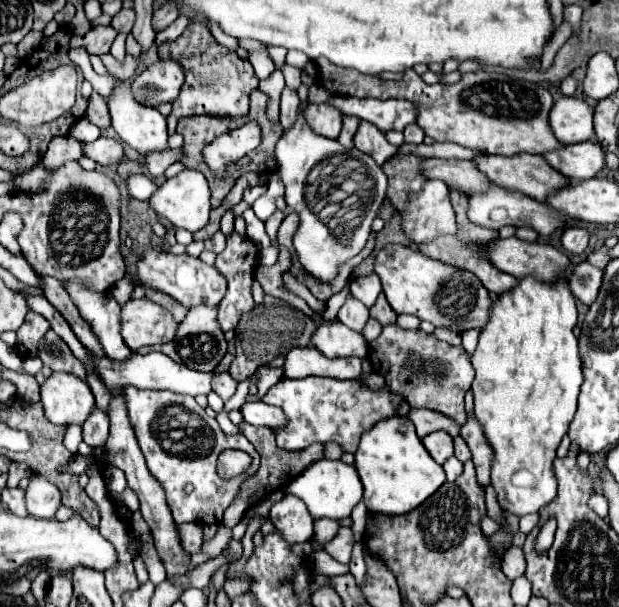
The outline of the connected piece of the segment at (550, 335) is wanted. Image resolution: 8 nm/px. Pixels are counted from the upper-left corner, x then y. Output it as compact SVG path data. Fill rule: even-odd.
M524 276L510 292L500 294L488 314L488 324L480 330L478 346L472 354L472 366L476 378L472 382L474 410L482 426L486 428L486 438L494 448L492 464L492 486L498 492L500 508L510 510L516 516L526 516L538 512L542 506L550 504L556 496L556 480L552 472L552 460L556 458L556 448L562 436L568 432L568 424L576 412L576 400L580 394L582 364L578 356L578 338L574 336L576 326L576 304L566 280L542 282L534 276ZM518 470L528 470L534 476L534 484L514 486L512 476Z

